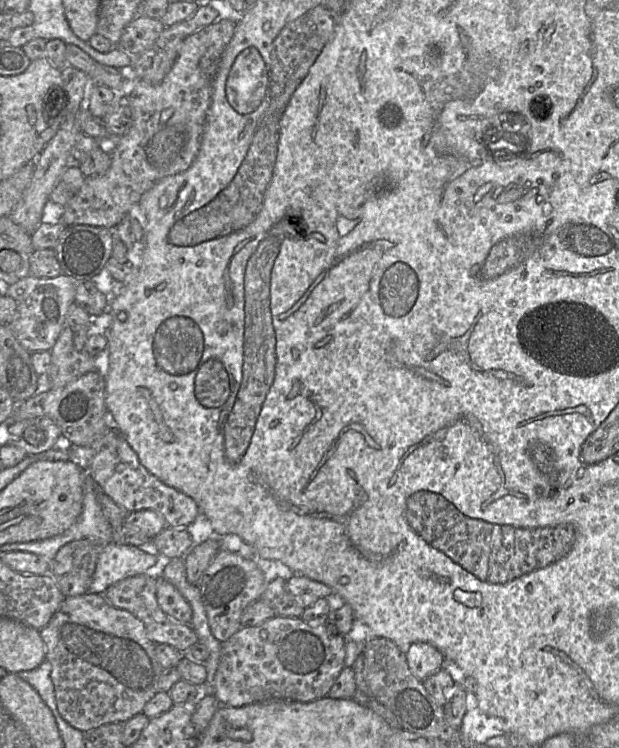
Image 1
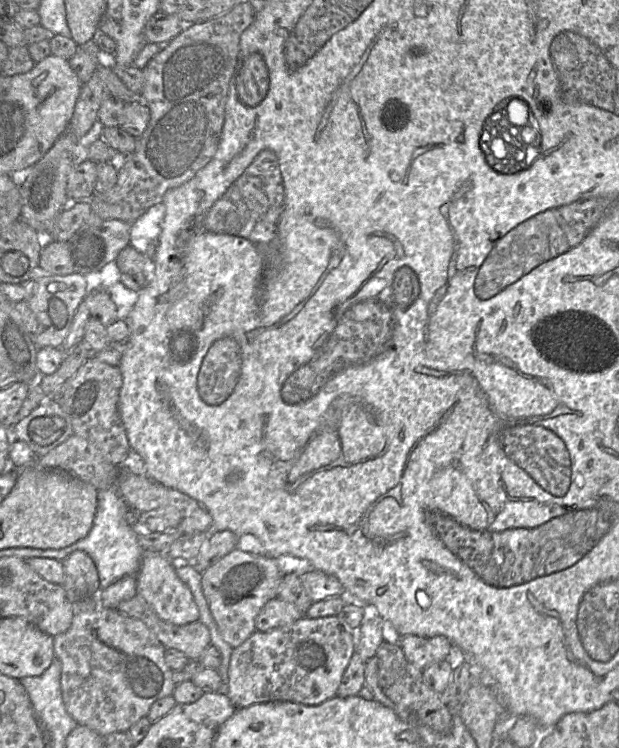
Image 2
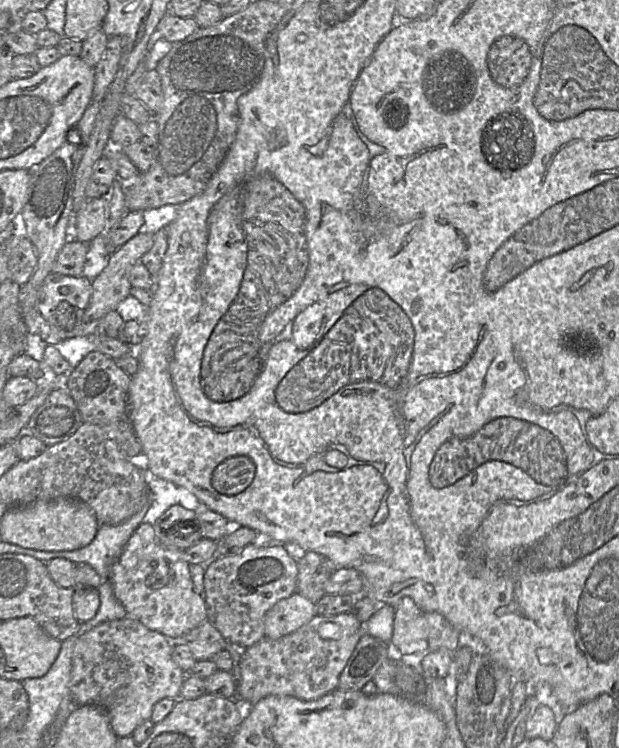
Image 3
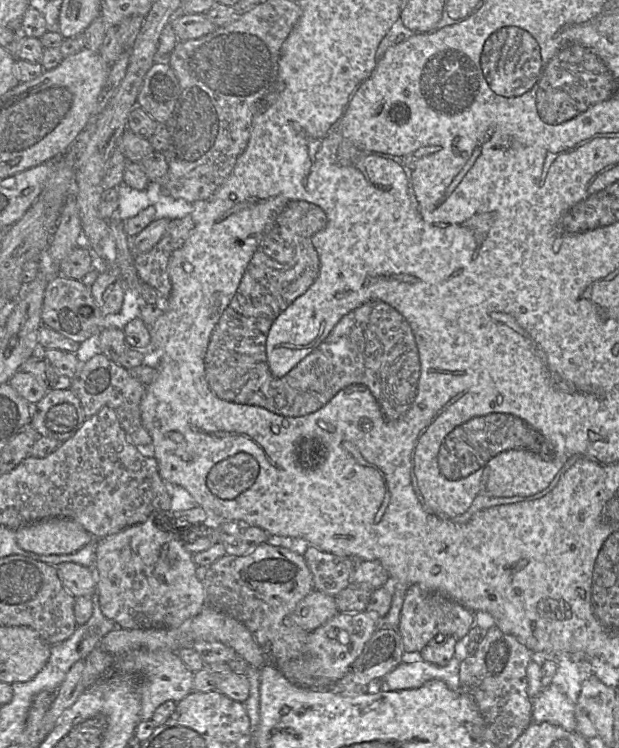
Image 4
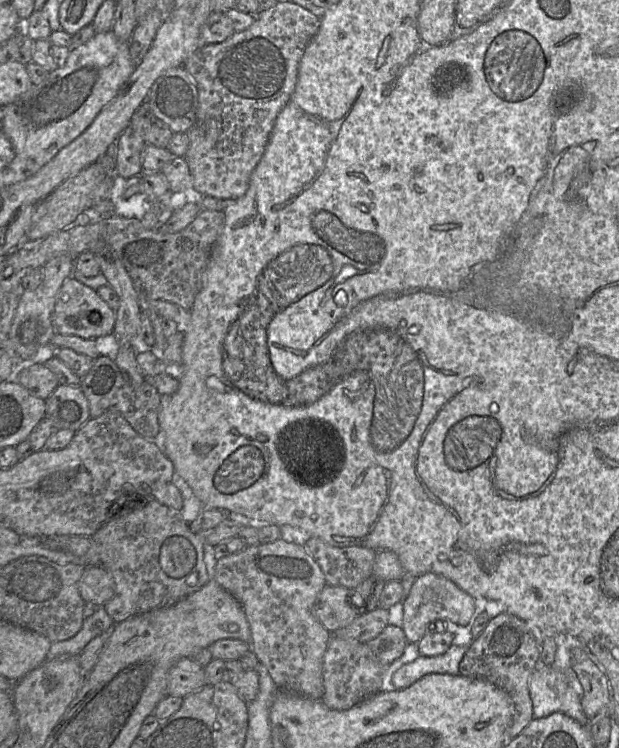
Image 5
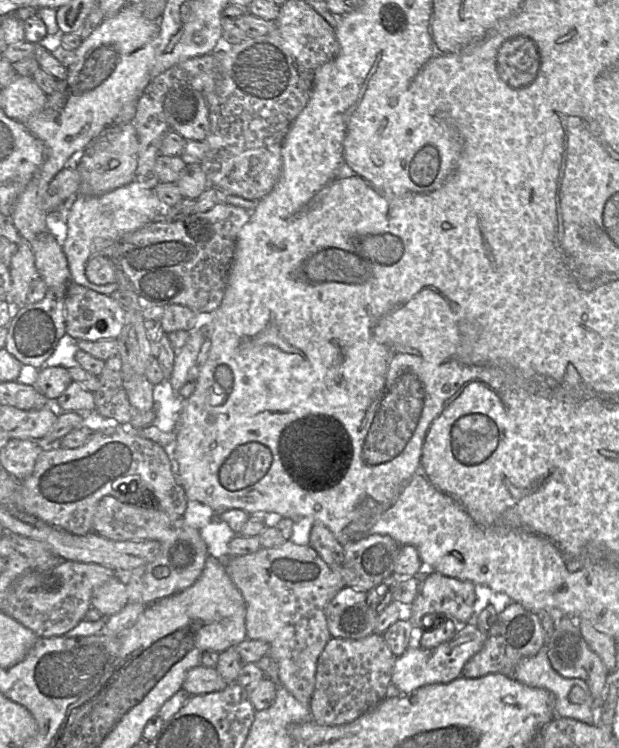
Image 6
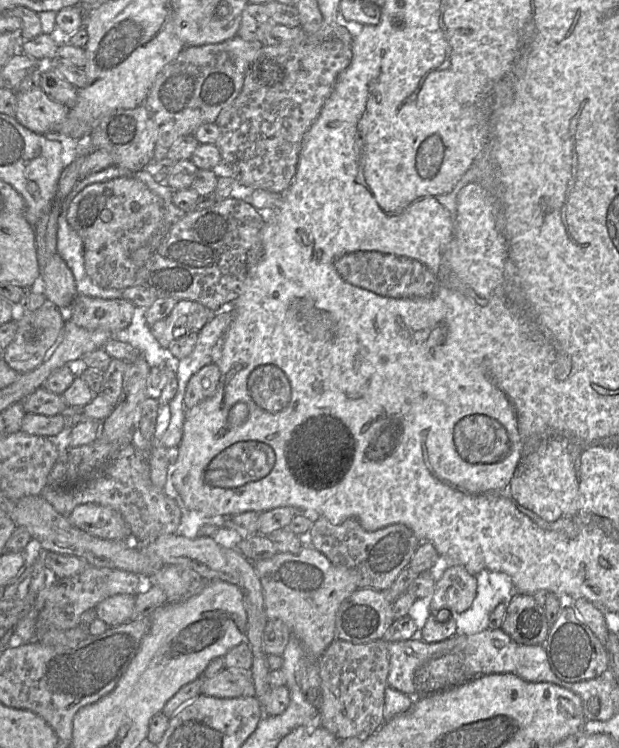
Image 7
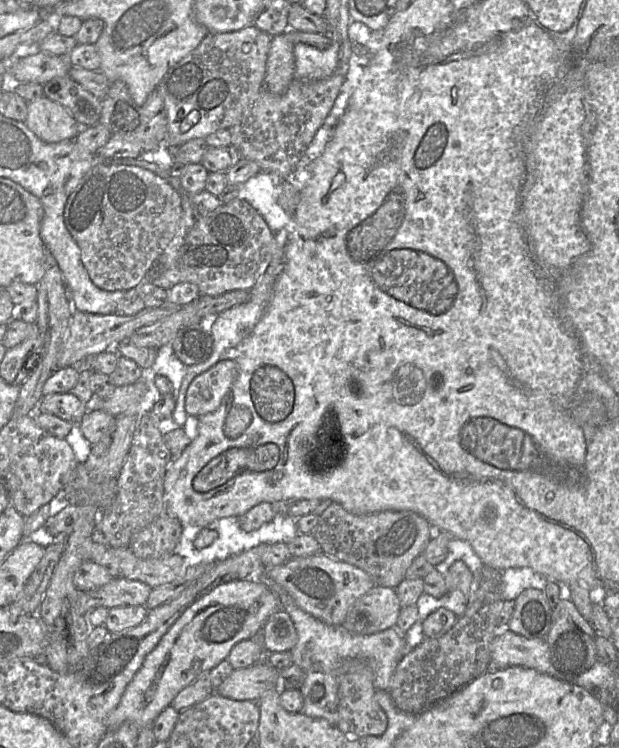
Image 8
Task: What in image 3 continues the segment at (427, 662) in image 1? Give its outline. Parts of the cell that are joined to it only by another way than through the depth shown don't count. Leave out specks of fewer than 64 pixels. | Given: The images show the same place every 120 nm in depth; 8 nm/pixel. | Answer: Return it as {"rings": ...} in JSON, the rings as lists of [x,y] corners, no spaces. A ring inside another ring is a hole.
{"rings":[[[406,596],[401,599],[396,608],[390,644],[397,654],[402,655],[415,655],[425,650],[433,652],[440,648],[446,648],[453,652],[457,648],[459,636],[460,631],[443,615],[437,612],[423,611],[412,598]]]}

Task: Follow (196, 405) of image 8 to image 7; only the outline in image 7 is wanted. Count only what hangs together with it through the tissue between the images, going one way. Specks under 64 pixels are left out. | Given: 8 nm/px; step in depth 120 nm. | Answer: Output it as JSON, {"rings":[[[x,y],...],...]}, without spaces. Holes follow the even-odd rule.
{"rings":[[[215,363],[200,369],[188,381],[184,394],[185,411],[209,398],[216,391],[220,379],[220,370]]]}

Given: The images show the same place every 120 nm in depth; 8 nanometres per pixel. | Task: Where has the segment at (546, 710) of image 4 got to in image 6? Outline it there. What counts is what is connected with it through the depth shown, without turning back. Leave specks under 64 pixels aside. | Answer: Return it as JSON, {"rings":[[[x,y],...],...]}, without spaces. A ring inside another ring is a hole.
{"rings":[[[546,648],[536,655],[521,659],[512,677],[524,685],[543,688],[554,695],[555,717],[571,718],[587,725],[593,723],[592,703],[596,700],[588,685],[580,678],[565,678],[557,673],[549,661]],[[579,686],[587,694],[584,704],[575,704],[569,698],[573,687]]]}

